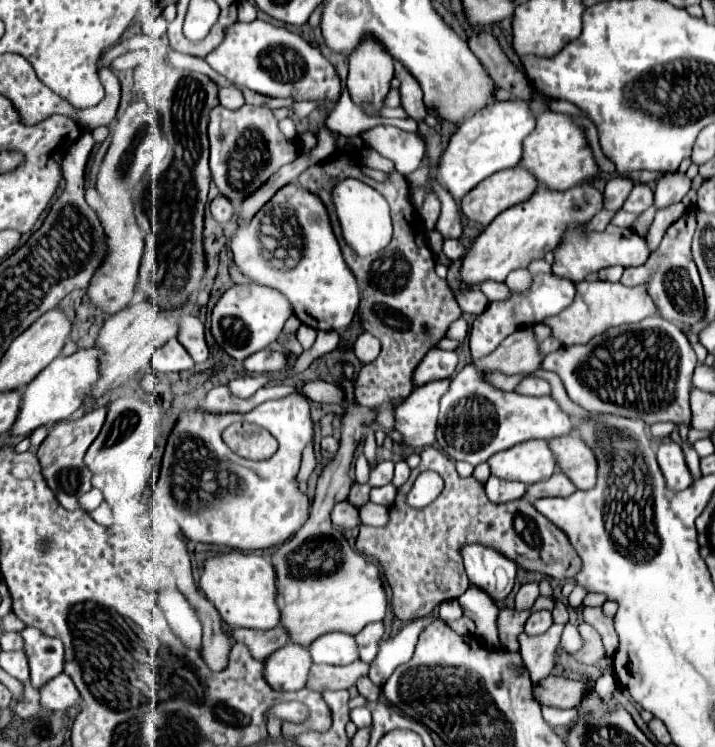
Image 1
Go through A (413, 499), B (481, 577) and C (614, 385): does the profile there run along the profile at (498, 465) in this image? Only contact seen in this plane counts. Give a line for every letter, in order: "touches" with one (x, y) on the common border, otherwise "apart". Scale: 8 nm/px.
A: apart
B: apart
C: apart

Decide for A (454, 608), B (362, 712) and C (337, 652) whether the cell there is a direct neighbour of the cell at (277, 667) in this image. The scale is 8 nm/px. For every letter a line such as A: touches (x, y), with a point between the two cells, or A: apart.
A: apart
B: apart
C: touches (310, 655)

